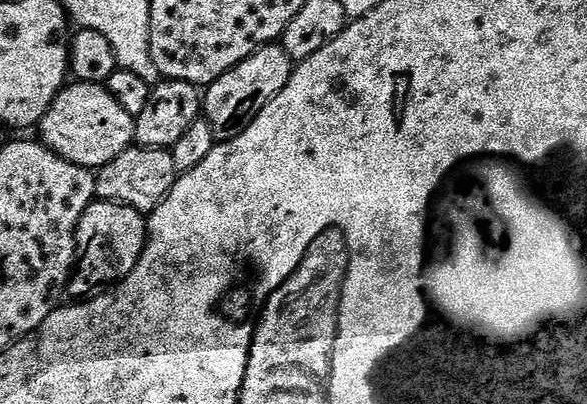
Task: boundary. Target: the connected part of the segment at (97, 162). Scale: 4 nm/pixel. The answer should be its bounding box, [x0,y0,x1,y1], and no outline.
[39,82,135,170]

